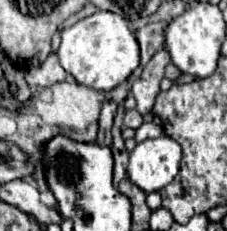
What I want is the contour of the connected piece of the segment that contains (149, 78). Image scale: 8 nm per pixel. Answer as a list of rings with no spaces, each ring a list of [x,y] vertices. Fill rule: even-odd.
[[[160,50],[152,56],[152,60],[144,66],[140,78],[132,84],[132,94],[136,98],[136,110],[140,114],[148,114],[154,108],[156,94],[160,92],[160,80],[164,78],[164,68],[170,62],[170,54]]]

